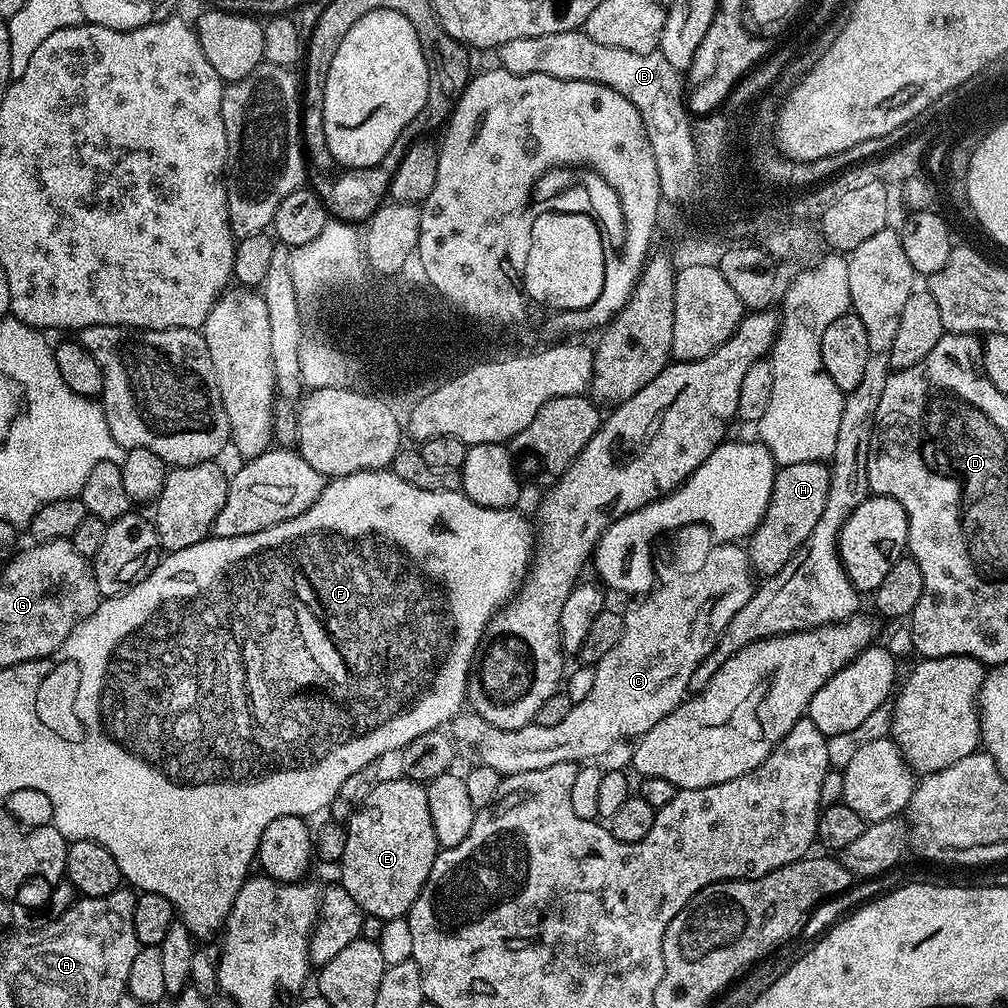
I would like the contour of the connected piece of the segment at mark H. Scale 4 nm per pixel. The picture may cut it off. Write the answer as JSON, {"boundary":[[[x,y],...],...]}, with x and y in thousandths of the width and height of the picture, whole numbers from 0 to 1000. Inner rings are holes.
{"boundary":[[[812,456],[779,460],[771,467],[764,502],[760,502],[756,518],[746,527],[740,540],[742,556],[751,572],[772,569],[772,565],[776,565],[776,562],[780,562],[780,558],[784,558],[786,551],[798,541],[800,534],[804,534],[804,526],[808,526],[812,514],[815,514],[822,482],[822,461]]]}

